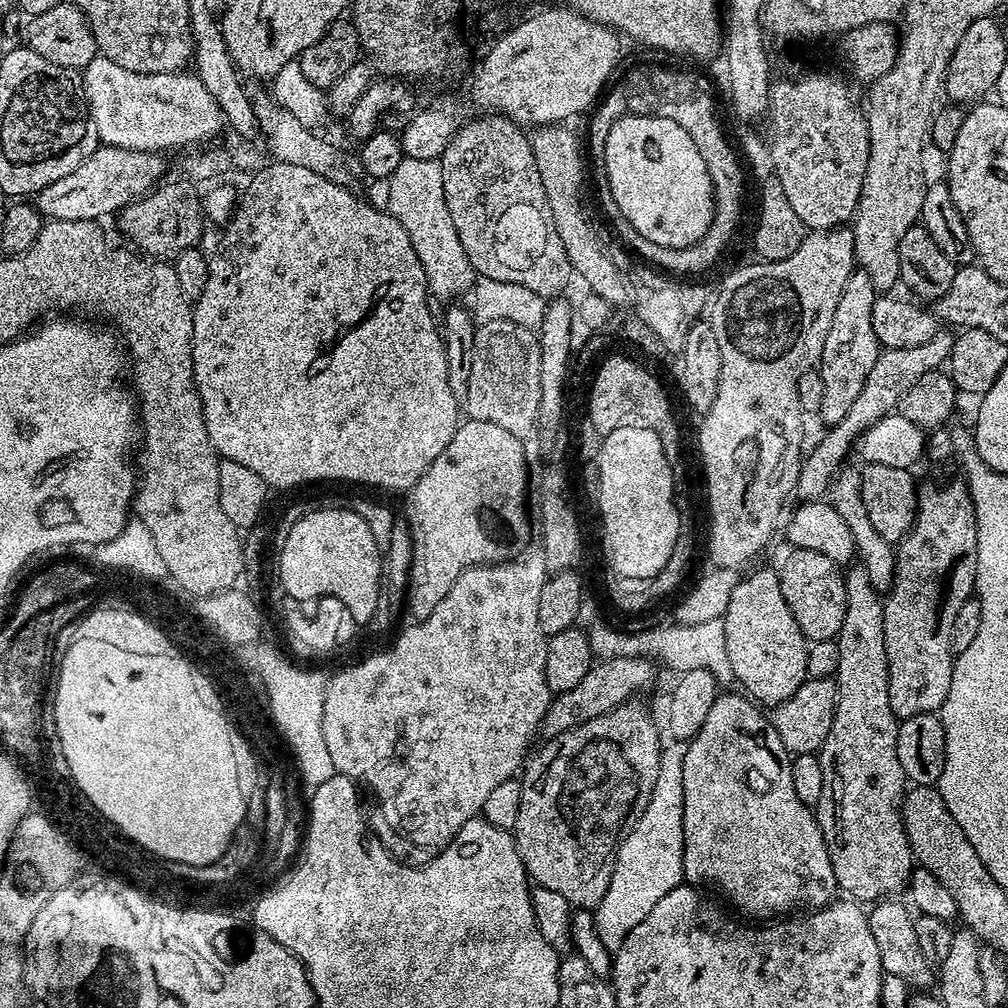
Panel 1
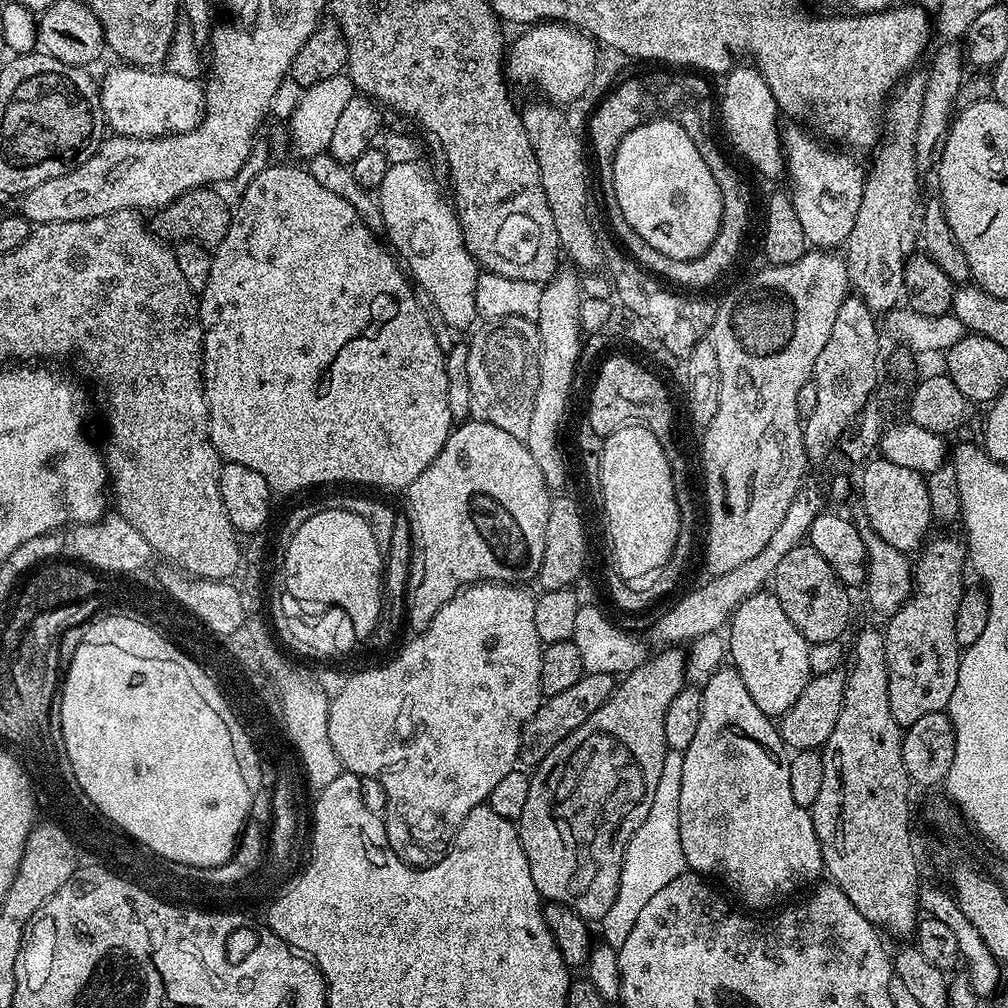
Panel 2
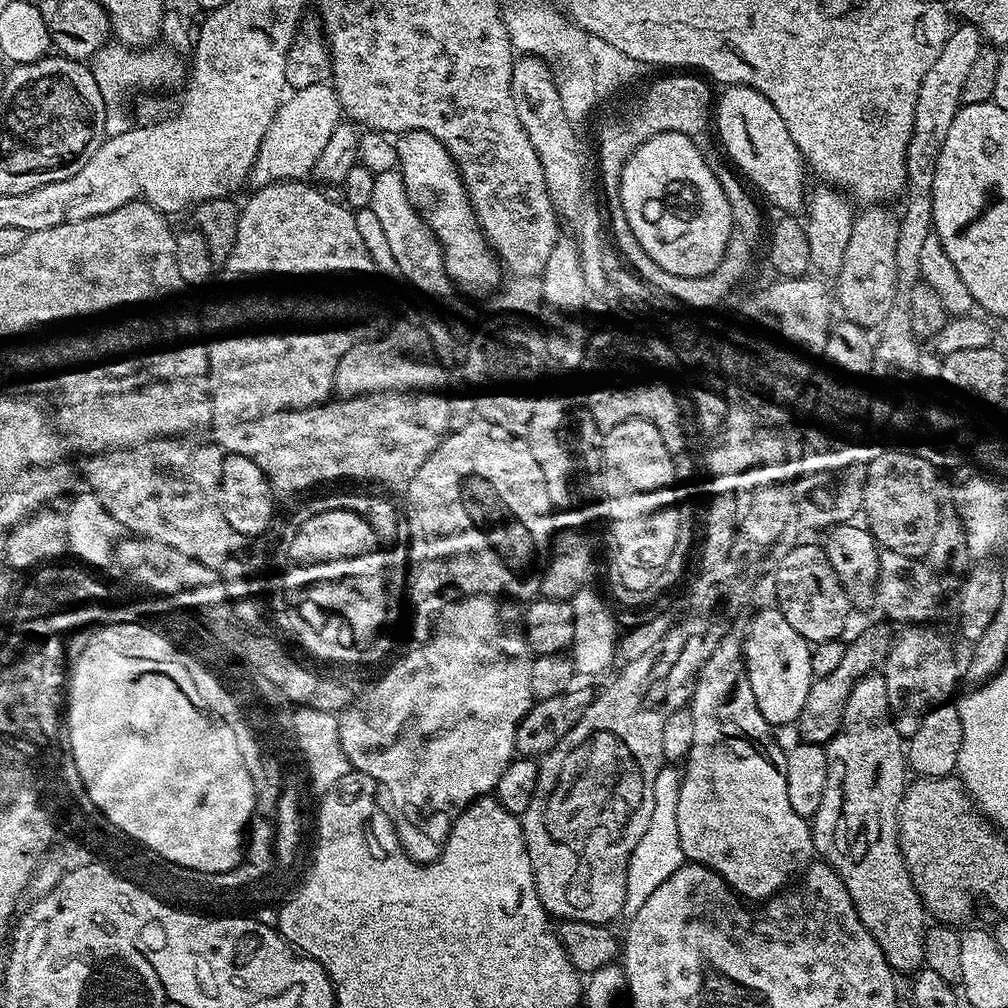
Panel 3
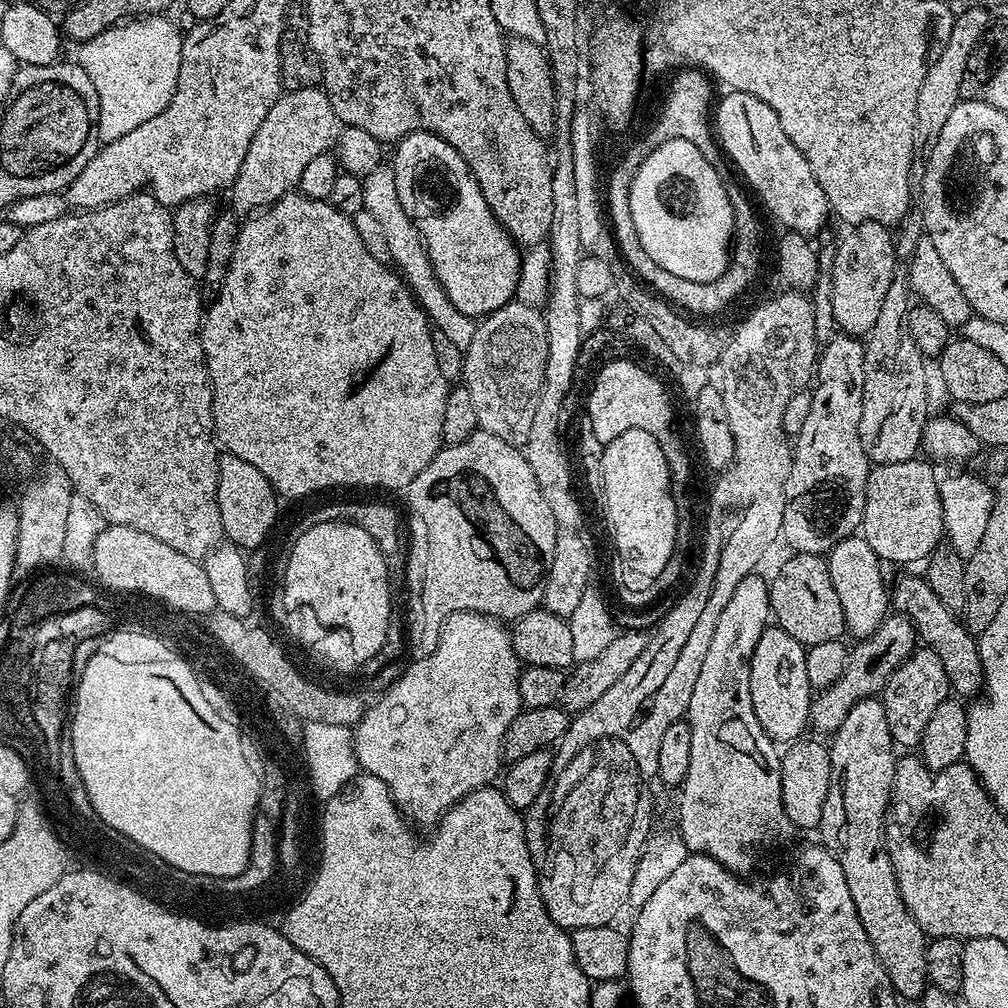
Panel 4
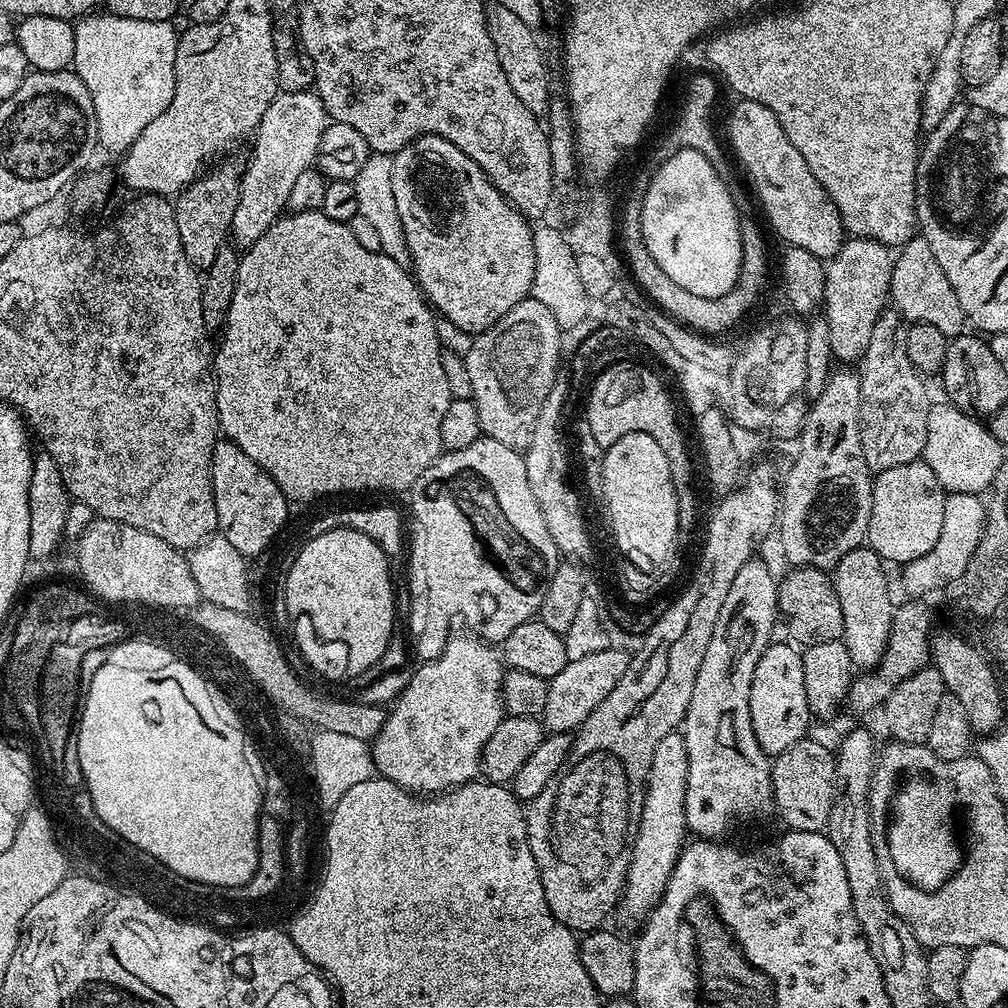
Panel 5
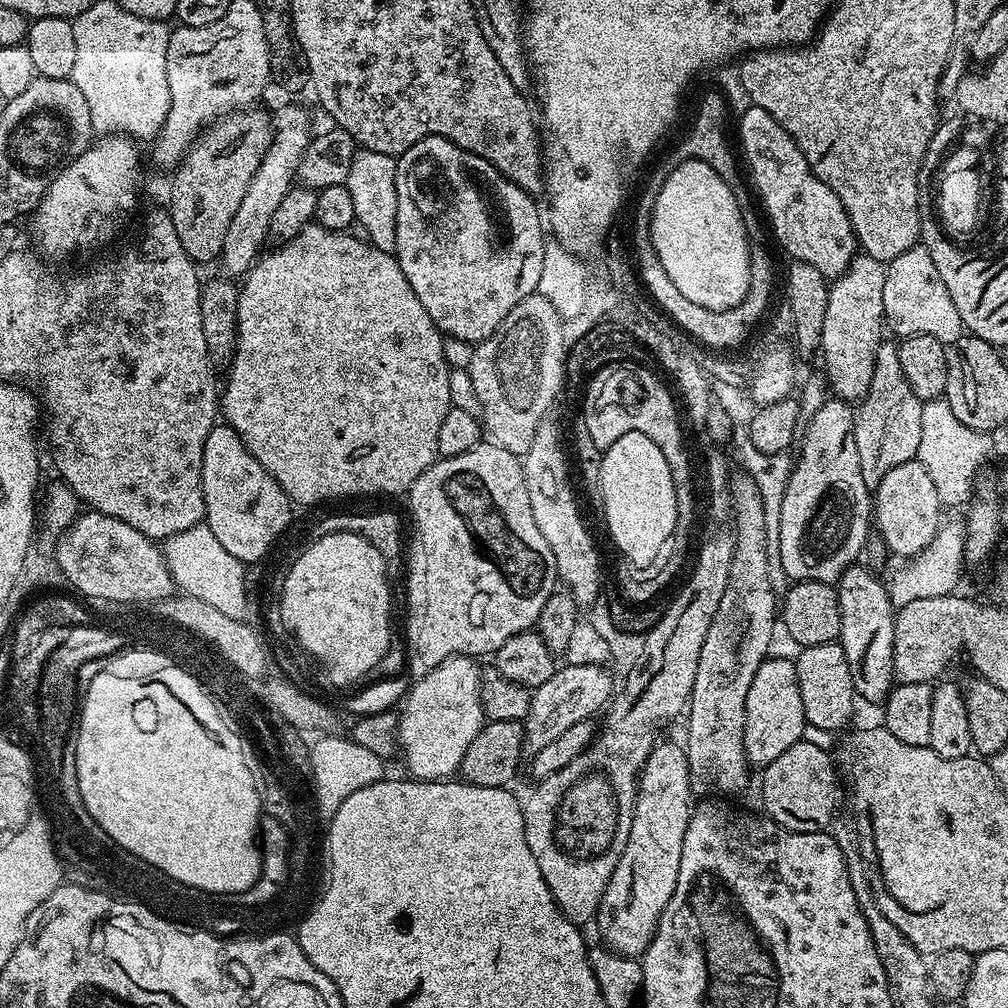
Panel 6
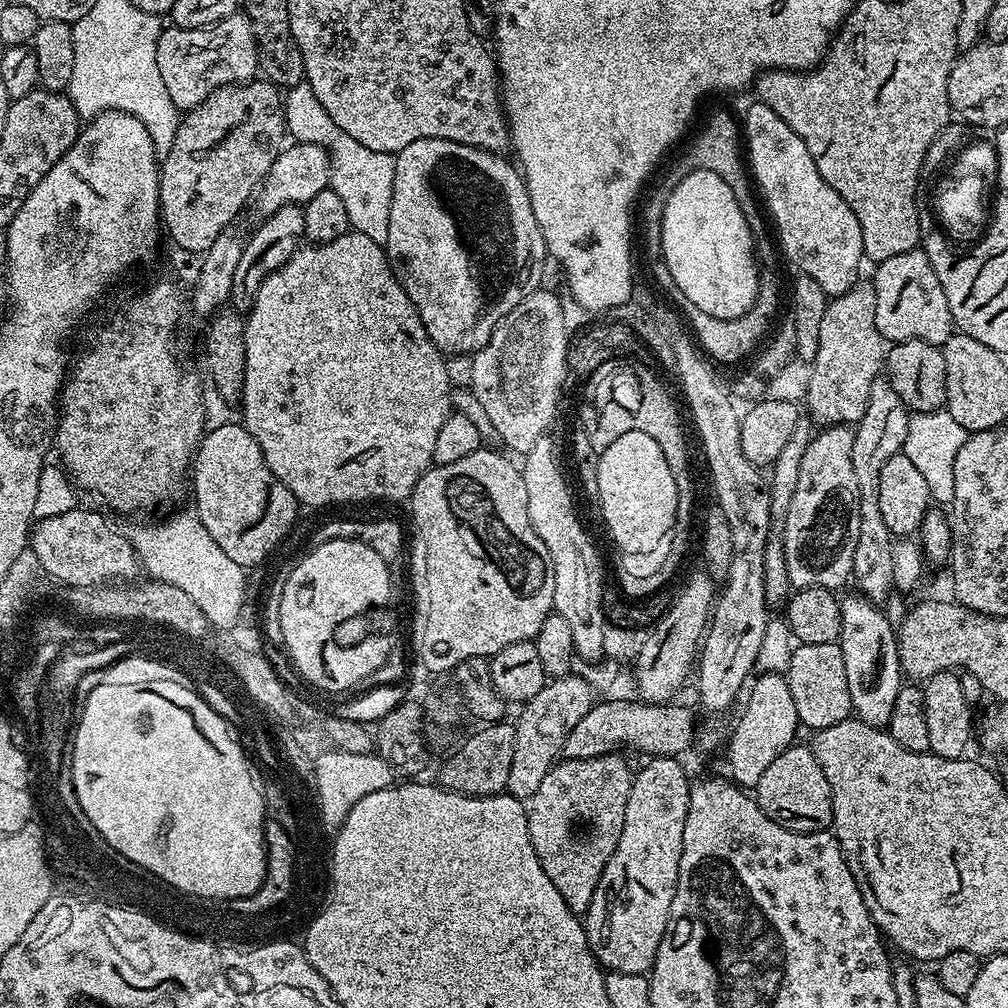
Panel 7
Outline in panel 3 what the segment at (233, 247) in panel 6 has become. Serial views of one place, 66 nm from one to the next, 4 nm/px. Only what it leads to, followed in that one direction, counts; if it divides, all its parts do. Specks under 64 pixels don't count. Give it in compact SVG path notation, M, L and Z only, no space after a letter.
M331 83L295 89L281 103L276 116L270 122L247 183L261 188L273 184L276 180L304 180L307 172L309 175L315 169L318 154L322 154L330 134L334 134L334 126L338 126L341 122L340 100Z

